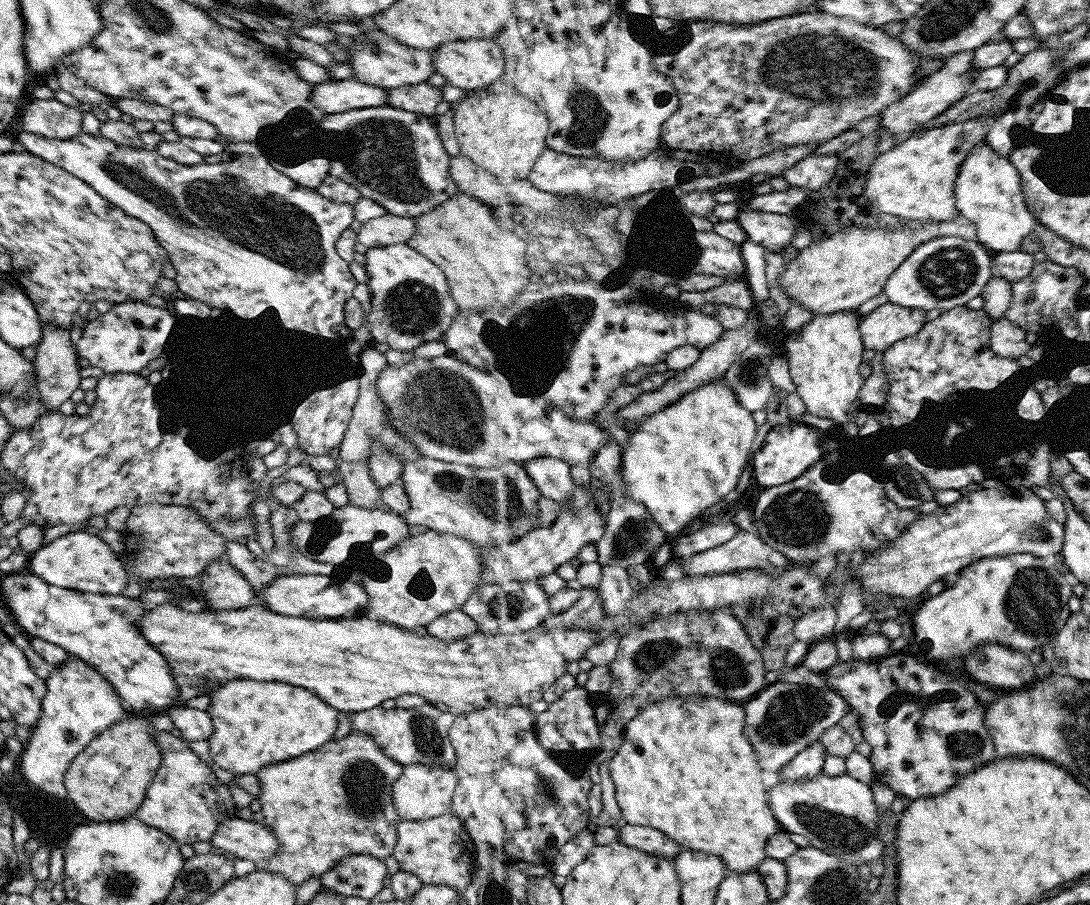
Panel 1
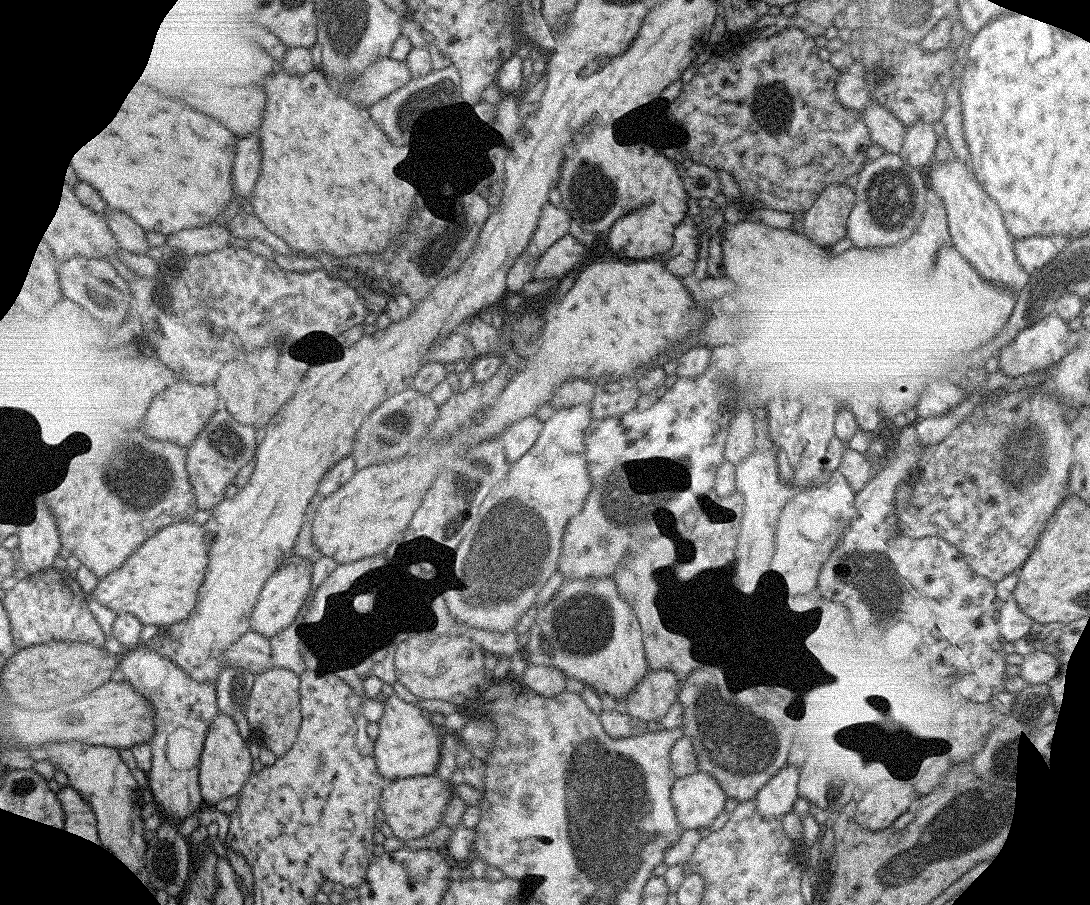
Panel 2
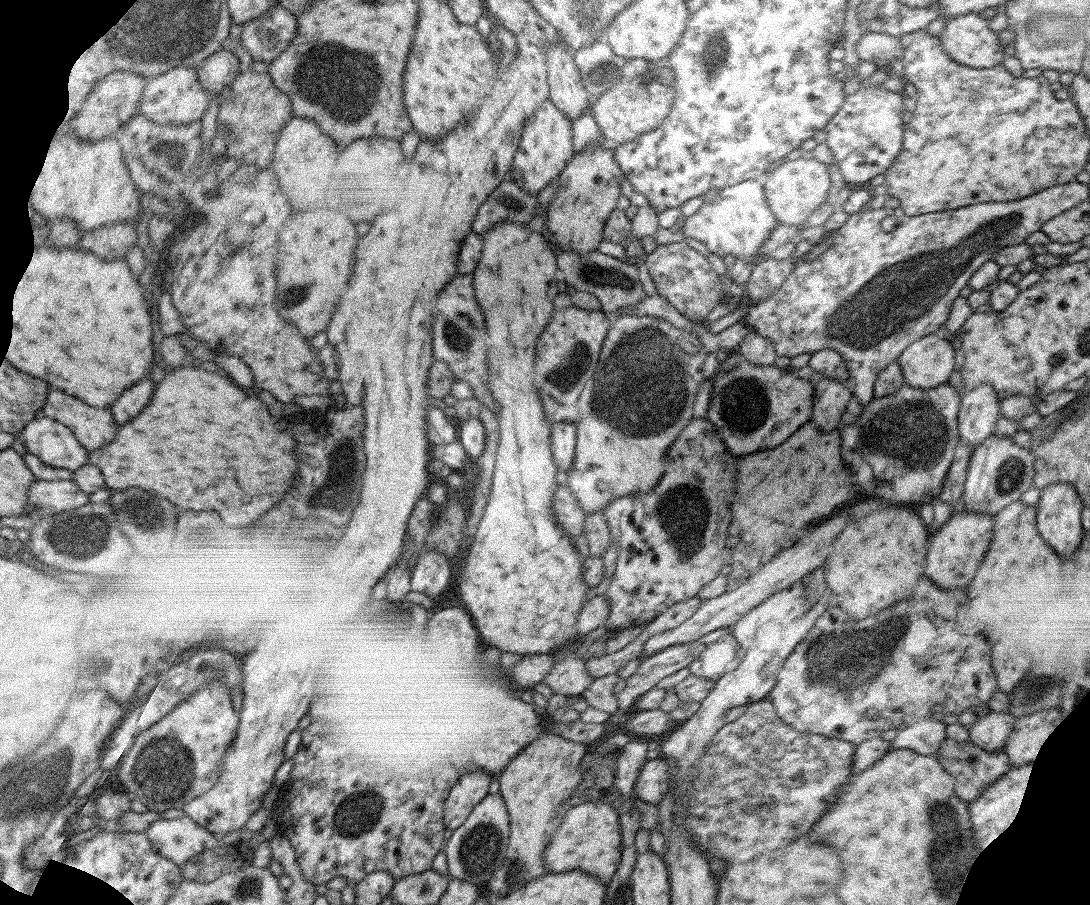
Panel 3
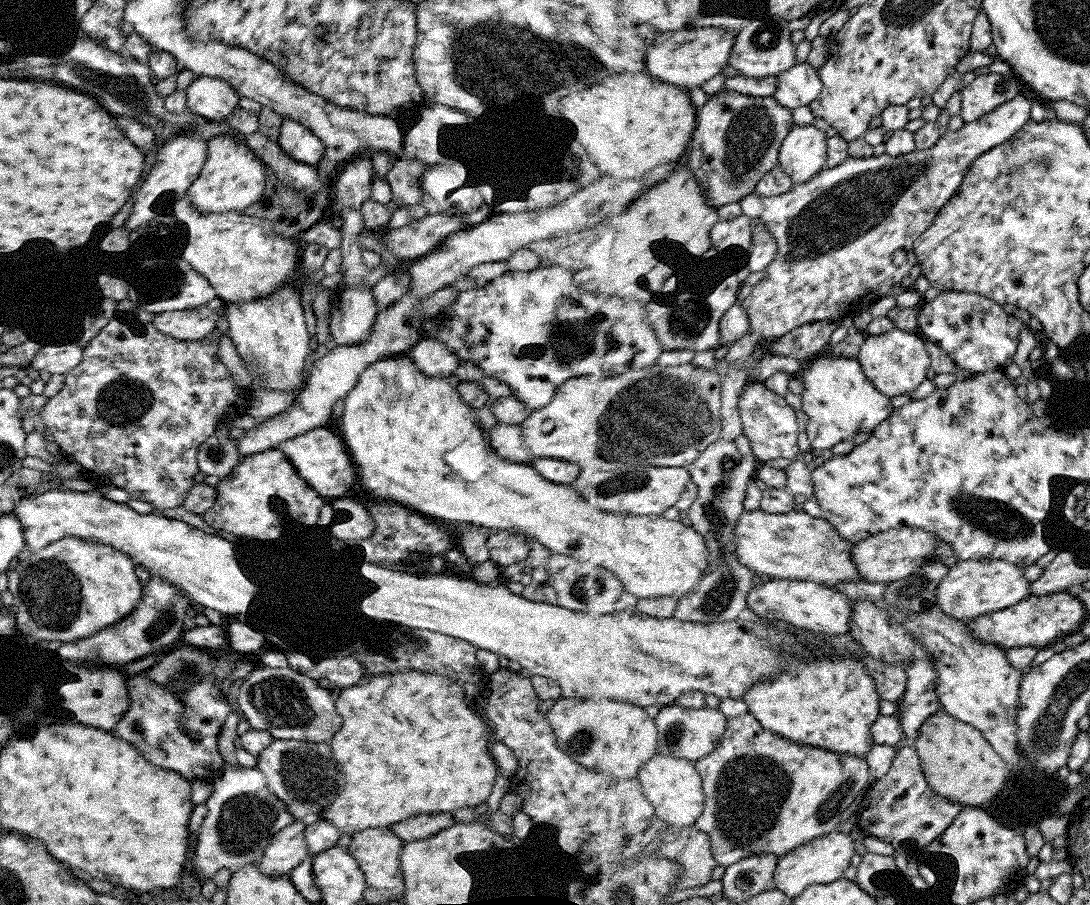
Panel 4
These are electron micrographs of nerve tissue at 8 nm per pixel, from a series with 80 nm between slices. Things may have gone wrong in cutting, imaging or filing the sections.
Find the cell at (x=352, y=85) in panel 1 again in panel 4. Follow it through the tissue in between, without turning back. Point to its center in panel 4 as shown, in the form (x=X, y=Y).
(x=800, y=87)

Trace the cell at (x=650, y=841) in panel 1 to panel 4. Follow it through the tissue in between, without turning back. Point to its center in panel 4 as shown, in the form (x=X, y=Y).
(x=421, y=825)

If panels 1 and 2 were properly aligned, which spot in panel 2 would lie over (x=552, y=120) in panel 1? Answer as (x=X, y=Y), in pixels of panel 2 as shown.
(x=844, y=605)

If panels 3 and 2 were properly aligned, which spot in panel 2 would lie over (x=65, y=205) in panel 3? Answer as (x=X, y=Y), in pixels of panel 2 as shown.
(x=67, y=196)

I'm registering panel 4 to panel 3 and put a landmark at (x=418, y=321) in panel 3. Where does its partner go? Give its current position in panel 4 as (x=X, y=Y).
(x=572, y=626)

